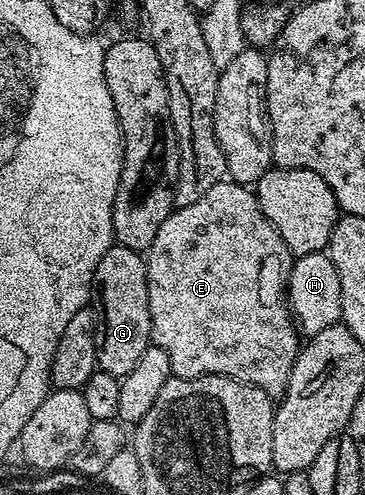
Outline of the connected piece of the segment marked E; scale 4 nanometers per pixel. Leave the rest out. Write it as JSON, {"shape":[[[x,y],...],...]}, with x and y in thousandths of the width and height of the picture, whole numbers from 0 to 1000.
{"shape":[[[616,362],[586,370],[542,410],[521,410],[521,418],[474,420],[471,432],[433,459],[433,475],[422,475],[422,491],[400,505],[400,533],[405,537],[405,610],[411,612],[411,653],[416,655],[414,695],[444,701],[455,717],[466,717],[466,741],[477,762],[627,762],[663,774],[685,774],[748,806],[775,804],[795,749],[811,731],[811,715],[827,703],[825,683],[816,679],[814,659],[805,655],[795,610],[789,606],[789,558],[800,545],[805,513],[789,505],[784,491],[762,475],[762,467],[718,434],[707,418],[699,388],[682,376],[655,374],[647,366]]]}

